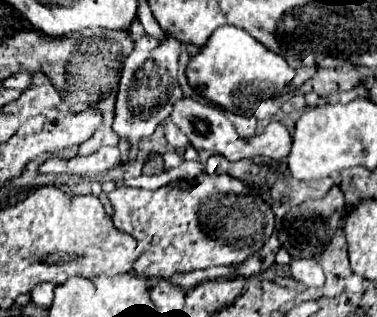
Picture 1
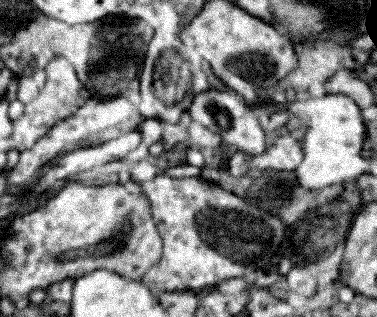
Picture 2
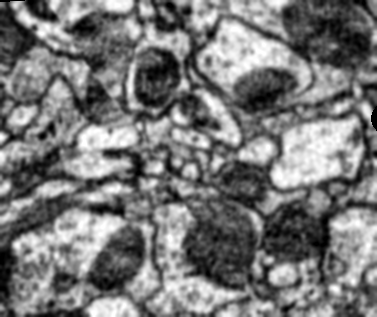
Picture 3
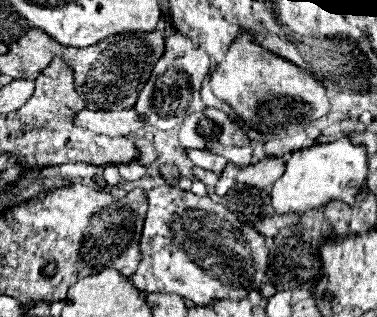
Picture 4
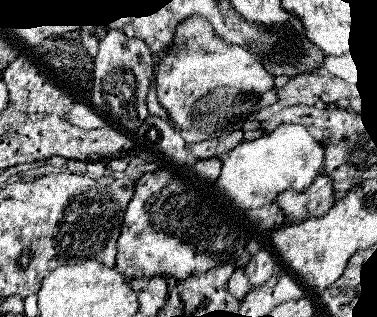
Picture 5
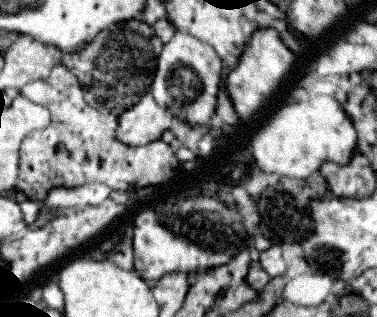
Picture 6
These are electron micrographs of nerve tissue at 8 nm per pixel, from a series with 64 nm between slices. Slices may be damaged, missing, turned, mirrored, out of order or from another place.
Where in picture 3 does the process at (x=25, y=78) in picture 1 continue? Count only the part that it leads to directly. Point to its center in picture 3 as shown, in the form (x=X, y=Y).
(x=22, y=116)

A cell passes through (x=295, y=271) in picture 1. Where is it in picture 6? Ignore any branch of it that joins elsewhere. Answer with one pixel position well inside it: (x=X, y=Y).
(x=272, y=259)

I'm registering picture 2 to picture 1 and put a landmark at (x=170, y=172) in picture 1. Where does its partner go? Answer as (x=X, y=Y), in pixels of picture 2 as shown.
(x=192, y=167)

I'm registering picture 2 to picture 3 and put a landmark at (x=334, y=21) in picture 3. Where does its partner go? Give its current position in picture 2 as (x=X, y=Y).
(x=319, y=0)

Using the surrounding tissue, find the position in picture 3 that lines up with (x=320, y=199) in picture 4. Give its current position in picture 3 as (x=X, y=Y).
(x=320, y=174)

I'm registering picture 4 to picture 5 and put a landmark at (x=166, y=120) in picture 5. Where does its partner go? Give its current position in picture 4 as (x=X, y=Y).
(x=225, y=113)

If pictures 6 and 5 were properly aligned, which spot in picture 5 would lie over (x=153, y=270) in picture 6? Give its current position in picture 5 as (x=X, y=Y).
(x=136, y=260)

